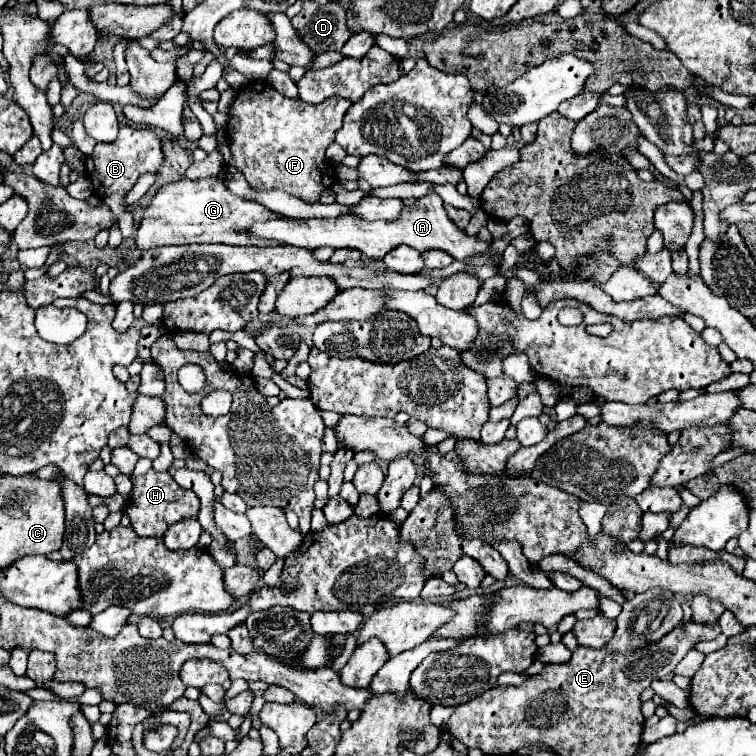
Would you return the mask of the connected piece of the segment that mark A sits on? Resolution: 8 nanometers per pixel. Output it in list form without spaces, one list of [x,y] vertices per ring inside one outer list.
[[[429,192],[427,196],[419,198],[415,206],[405,206],[401,212],[401,218],[397,220],[377,220],[377,222],[365,222],[365,218],[357,218],[355,214],[341,214],[335,218],[289,218],[279,216],[269,222],[255,222],[249,228],[249,236],[261,238],[261,240],[275,240],[283,246],[297,246],[315,250],[321,246],[331,248],[357,248],[365,258],[369,260],[381,260],[391,248],[399,244],[407,244],[411,248],[417,248],[419,252],[429,248],[439,248],[451,254],[455,260],[465,260],[473,254],[491,254],[489,246],[485,242],[479,242],[477,238],[469,238],[463,230],[459,230],[449,216],[443,210],[443,200]]]

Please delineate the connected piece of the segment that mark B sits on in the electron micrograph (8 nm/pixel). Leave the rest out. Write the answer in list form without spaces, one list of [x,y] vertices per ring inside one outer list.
[[[127,124],[119,126],[119,136],[111,144],[95,144],[95,150],[91,156],[85,158],[85,170],[91,178],[95,194],[113,210],[117,216],[117,224],[121,228],[123,238],[133,236],[133,216],[129,212],[129,204],[125,202],[125,196],[135,186],[137,178],[145,172],[157,172],[163,164],[161,154],[161,140],[157,134],[149,128],[131,128]]]

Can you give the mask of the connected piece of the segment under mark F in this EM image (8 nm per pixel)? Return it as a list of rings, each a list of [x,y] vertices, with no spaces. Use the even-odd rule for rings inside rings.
[[[257,80],[245,84],[239,92],[235,102],[229,108],[229,124],[227,124],[227,136],[229,136],[229,148],[233,154],[233,162],[229,166],[235,166],[243,172],[247,182],[257,190],[285,190],[305,202],[317,202],[319,196],[325,192],[325,188],[331,188],[335,182],[335,168],[325,162],[325,148],[333,142],[335,130],[341,126],[341,120],[345,112],[349,110],[351,100],[333,96],[327,98],[321,104],[307,104],[303,100],[291,100],[283,94],[279,94],[273,86]]]

